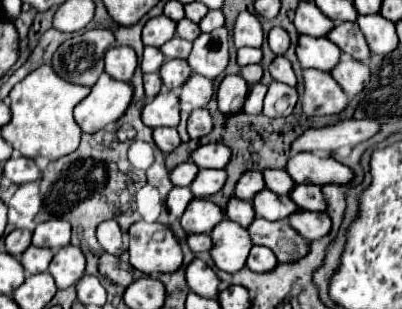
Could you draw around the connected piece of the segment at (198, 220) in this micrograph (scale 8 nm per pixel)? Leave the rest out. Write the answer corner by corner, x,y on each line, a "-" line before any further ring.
192,199
190,207
186,207
186,213
180,219
180,225
186,233
210,233
210,229
224,219
224,211
208,201
208,199

